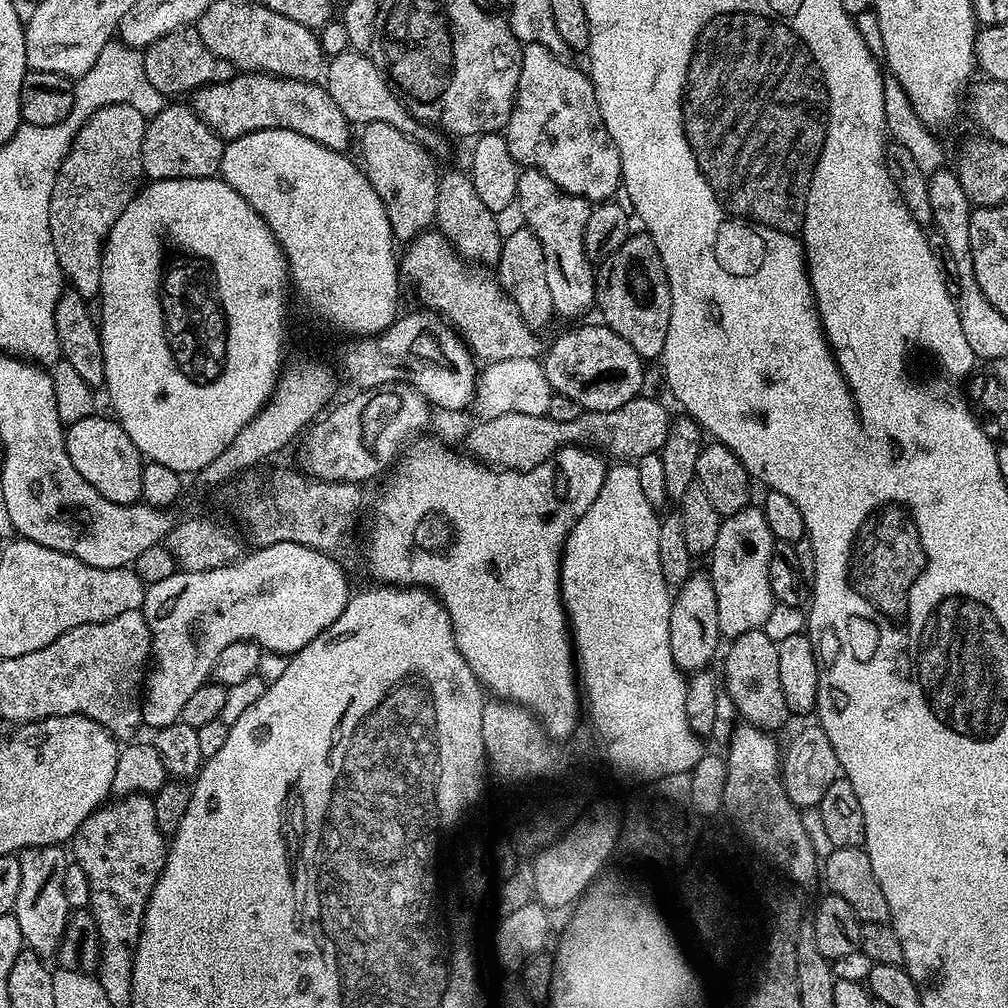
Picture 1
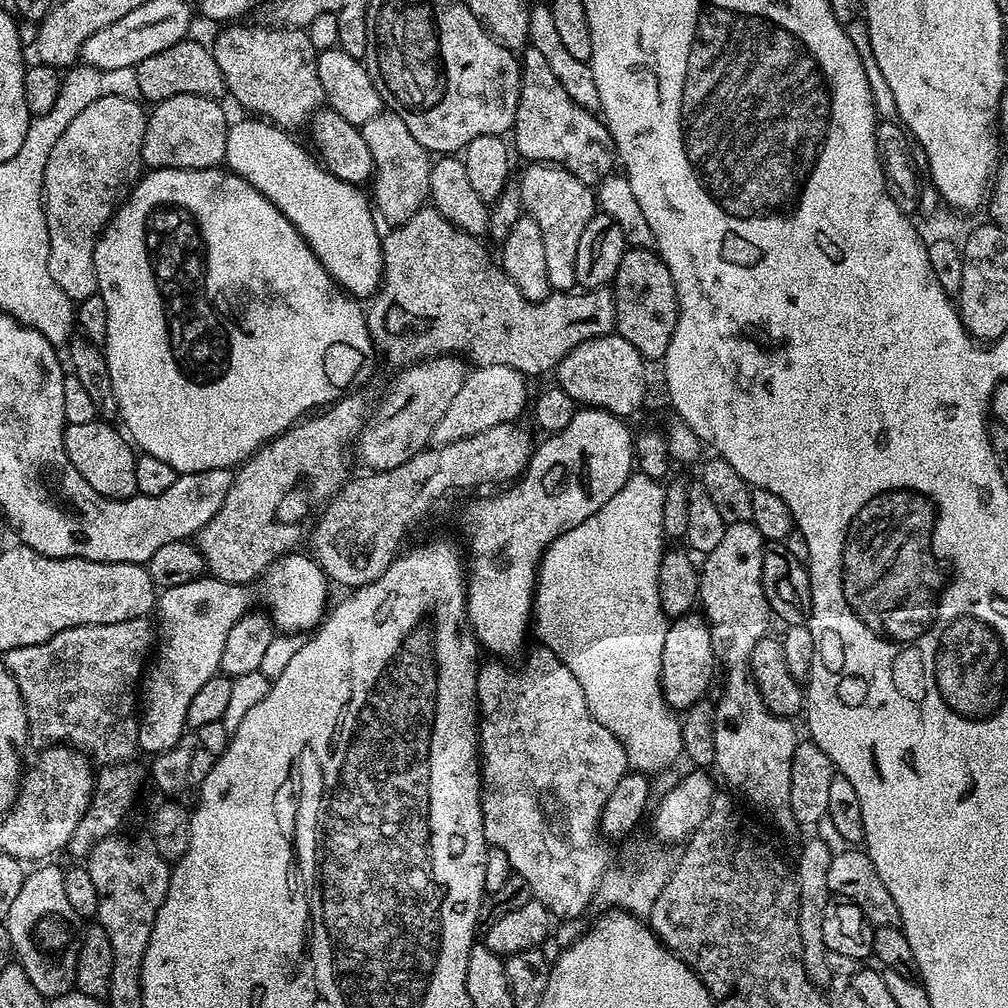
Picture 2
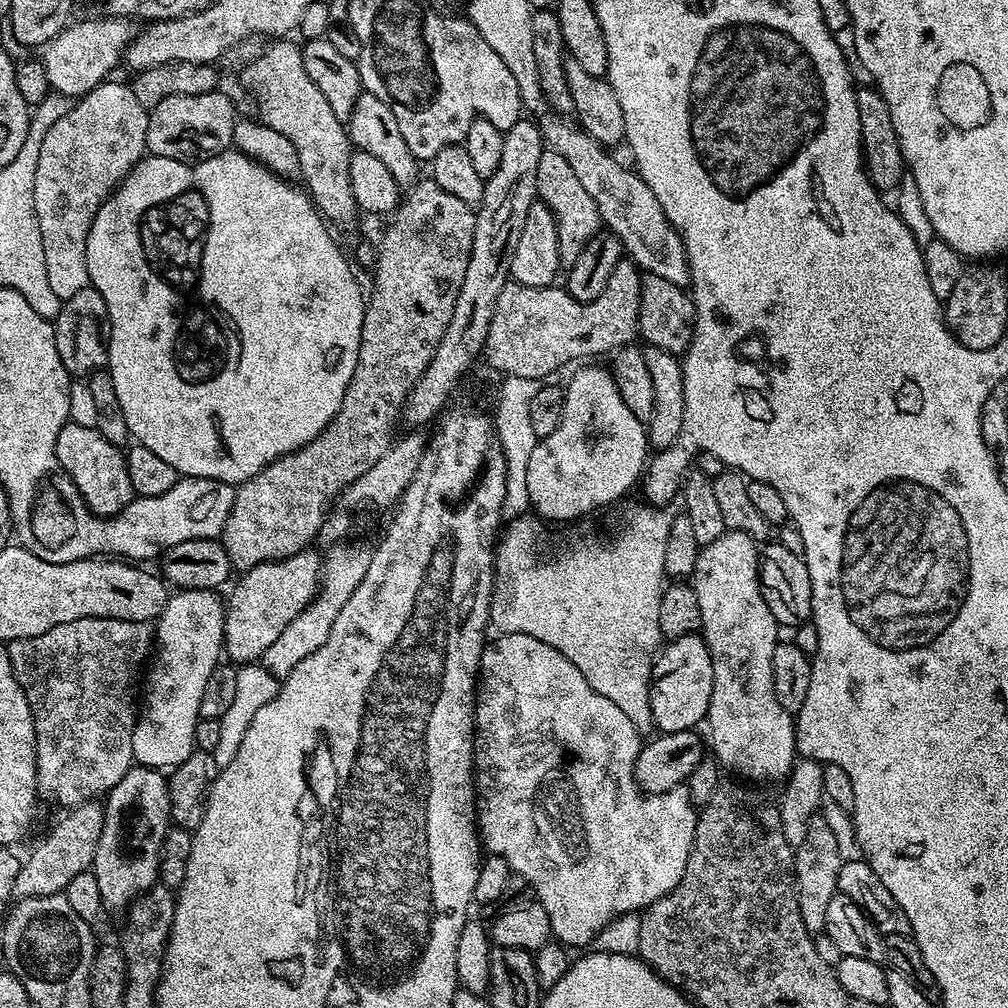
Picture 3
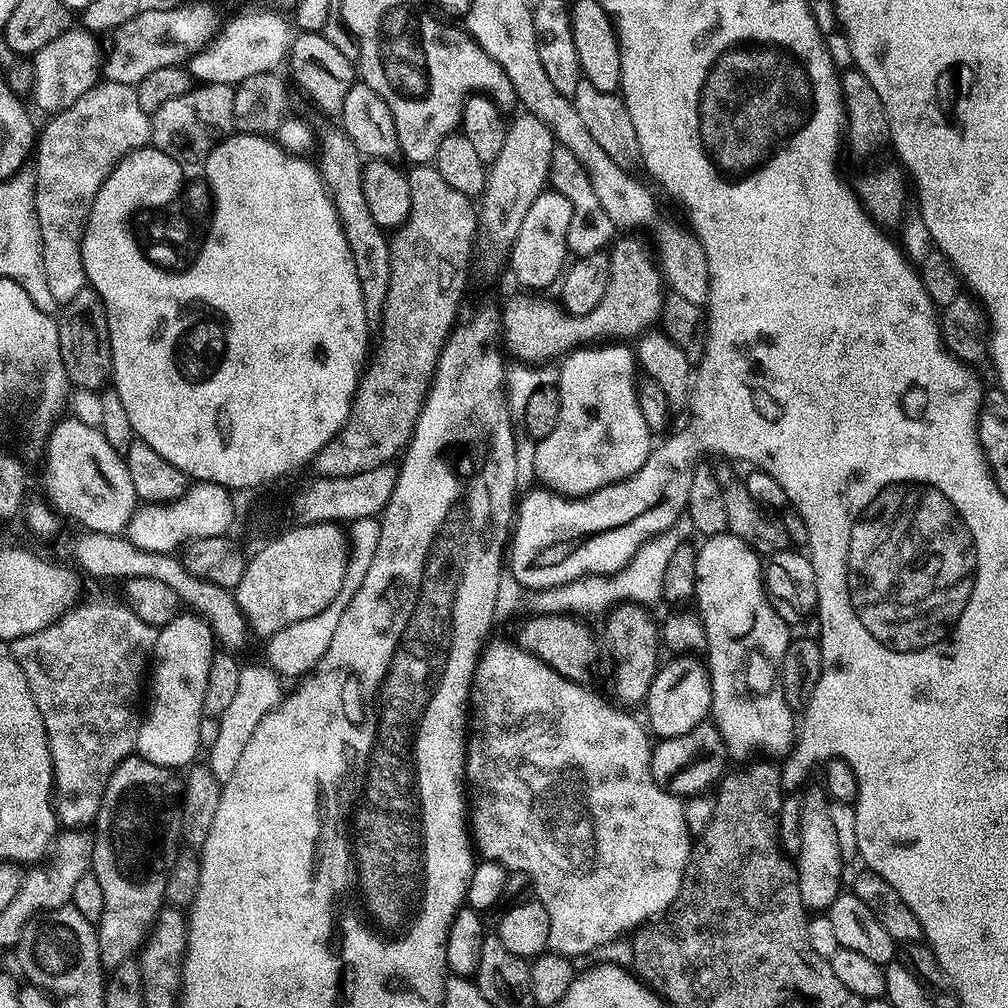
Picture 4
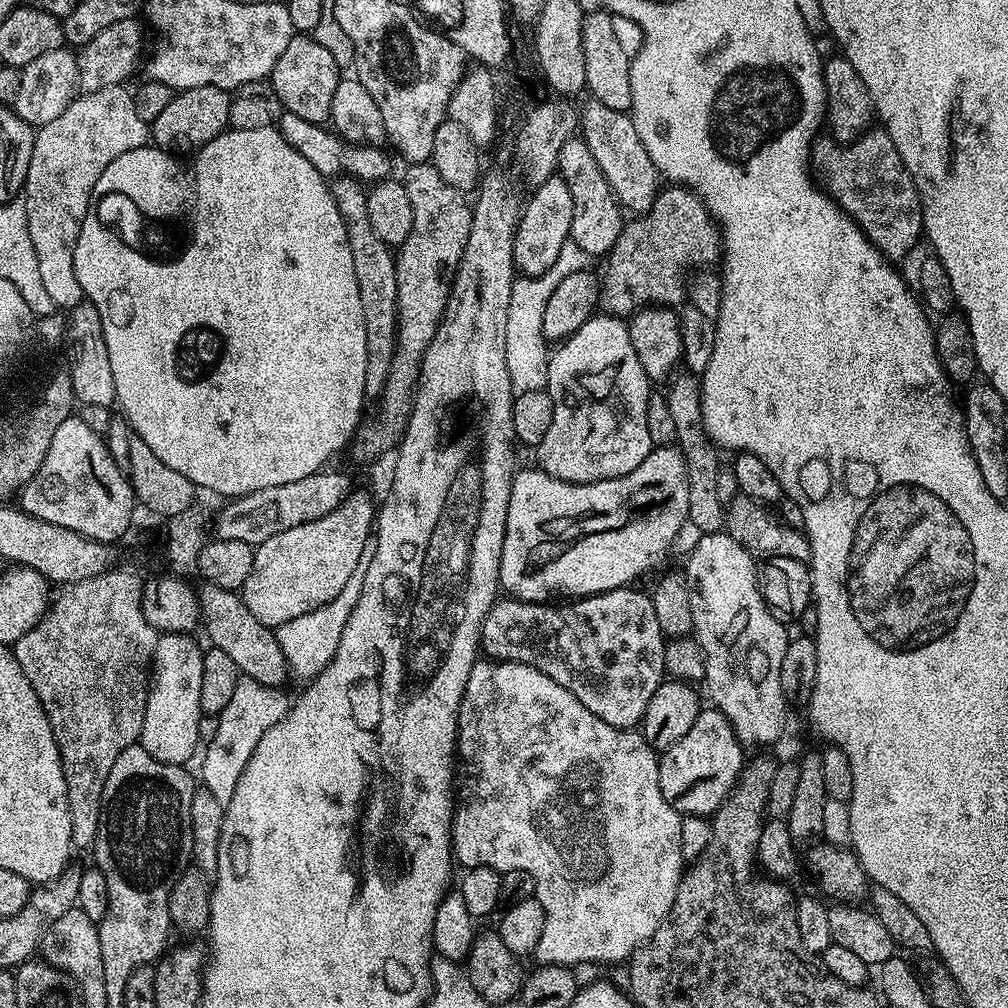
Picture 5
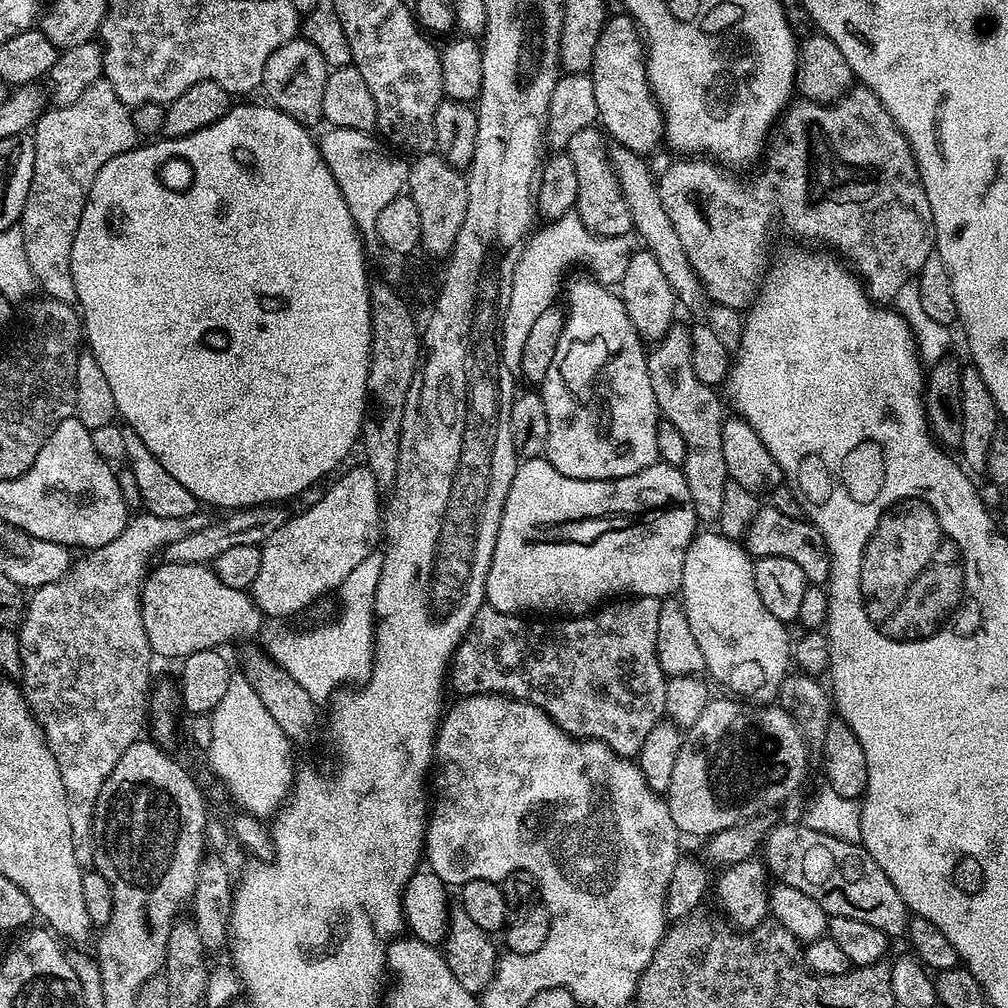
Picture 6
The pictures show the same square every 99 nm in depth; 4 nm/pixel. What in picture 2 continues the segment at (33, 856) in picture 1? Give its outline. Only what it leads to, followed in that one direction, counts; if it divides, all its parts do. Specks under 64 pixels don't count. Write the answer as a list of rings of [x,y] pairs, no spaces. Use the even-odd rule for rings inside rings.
[[[56,862],[41,863],[33,867],[36,868],[33,872],[31,869],[25,875],[22,890],[18,890],[6,921],[15,963],[26,970],[30,982],[34,982],[34,986],[38,986],[46,998],[65,996],[67,992],[73,991],[80,953],[79,947],[74,945],[82,924],[82,917],[74,914],[70,901],[66,899],[65,869],[52,863]]]

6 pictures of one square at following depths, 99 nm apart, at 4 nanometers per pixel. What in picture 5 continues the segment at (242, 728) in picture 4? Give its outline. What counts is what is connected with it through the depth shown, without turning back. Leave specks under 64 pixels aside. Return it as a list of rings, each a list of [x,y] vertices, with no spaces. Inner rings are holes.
[[[241,675],[233,697],[218,714],[218,731],[214,742],[205,747],[202,762],[203,787],[213,794],[222,805],[227,805],[233,797],[234,788],[241,778],[246,764],[266,729],[272,728],[285,717],[290,707],[290,700],[277,688],[266,687],[249,676]]]

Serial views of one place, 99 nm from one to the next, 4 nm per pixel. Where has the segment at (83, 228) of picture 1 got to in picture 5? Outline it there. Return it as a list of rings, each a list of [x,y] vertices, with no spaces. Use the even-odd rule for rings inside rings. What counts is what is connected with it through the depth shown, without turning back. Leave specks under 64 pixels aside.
[[[115,84],[109,88],[100,88],[97,92],[77,95],[66,106],[66,110],[54,118],[54,122],[46,122],[35,129],[34,154],[30,154],[30,166],[22,189],[22,203],[26,210],[30,242],[34,242],[34,254],[38,254],[38,271],[42,283],[60,310],[70,310],[86,300],[82,286],[78,286],[78,274],[74,274],[74,246],[78,242],[82,222],[92,201],[94,182],[102,178],[102,170],[106,170],[114,158],[145,147],[150,140],[149,125],[138,118],[133,93],[126,89],[127,87]]]

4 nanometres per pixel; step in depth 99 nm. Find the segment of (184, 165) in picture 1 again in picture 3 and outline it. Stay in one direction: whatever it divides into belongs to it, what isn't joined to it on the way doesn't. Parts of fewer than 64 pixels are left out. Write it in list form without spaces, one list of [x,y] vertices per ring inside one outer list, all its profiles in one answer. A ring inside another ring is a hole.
[[[222,91],[163,98],[148,113],[147,151],[154,156],[181,160],[183,164],[208,160],[219,152],[229,151],[233,147],[238,113],[232,109],[231,98]]]

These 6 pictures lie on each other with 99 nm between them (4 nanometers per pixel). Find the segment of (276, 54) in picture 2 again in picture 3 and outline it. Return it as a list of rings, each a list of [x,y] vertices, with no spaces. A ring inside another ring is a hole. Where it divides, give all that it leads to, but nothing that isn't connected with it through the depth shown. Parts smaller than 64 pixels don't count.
[[[294,46],[288,52],[288,60],[252,60],[244,68],[240,80],[244,88],[256,99],[256,108],[260,111],[259,119],[270,130],[278,130],[278,134],[292,143],[298,161],[298,172],[304,175],[307,191],[312,203],[316,205],[321,216],[329,225],[337,224],[340,228],[348,228],[358,217],[354,190],[350,190],[350,158],[354,145],[348,139],[348,130],[345,121],[340,120],[334,110],[330,110],[330,102],[322,95],[322,90],[310,82],[310,74],[306,74],[306,66],[302,66],[300,48]]]

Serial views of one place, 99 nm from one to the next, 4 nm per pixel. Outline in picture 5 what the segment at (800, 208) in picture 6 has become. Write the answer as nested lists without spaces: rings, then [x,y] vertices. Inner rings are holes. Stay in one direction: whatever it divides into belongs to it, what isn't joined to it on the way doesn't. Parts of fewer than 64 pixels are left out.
[[[880,126],[857,135],[852,142],[856,144],[849,143],[847,146],[837,142],[831,135],[824,135],[812,142],[810,149],[811,171],[817,177],[820,175],[824,180],[832,180],[833,190],[831,189],[830,192],[832,199],[856,221],[856,225],[864,231],[870,243],[885,258],[892,262],[903,261],[904,255],[915,244],[921,243],[924,231],[924,215],[920,205],[920,195],[914,186],[911,174],[906,170],[906,166],[898,154],[898,146],[894,146],[890,134]],[[668,186],[665,190],[657,191],[656,201],[652,204],[651,210],[643,213],[639,218],[632,218],[625,223],[624,229],[618,234],[618,242],[614,242],[612,251],[606,257],[608,263],[608,280],[606,276],[606,291],[602,296],[602,308],[605,313],[611,314],[617,318],[631,317],[632,313],[648,305],[652,306],[677,306],[676,304],[683,305],[686,300],[686,280],[684,284],[684,272],[688,272],[691,268],[700,268],[696,270],[704,270],[707,264],[712,264],[716,259],[721,259],[722,256],[722,228],[720,224],[713,219],[712,213],[709,212],[707,206],[704,204],[703,199],[697,193],[693,192],[691,188],[683,186]]]

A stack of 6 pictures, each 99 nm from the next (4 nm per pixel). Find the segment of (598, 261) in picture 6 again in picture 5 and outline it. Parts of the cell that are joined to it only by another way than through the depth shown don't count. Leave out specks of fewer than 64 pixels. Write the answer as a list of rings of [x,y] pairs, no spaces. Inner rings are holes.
[[[569,242],[565,244],[562,254],[558,254],[558,262],[554,262],[554,266],[546,270],[546,274],[541,276],[520,274],[512,281],[510,314],[506,318],[506,366],[510,370],[513,385],[547,385],[550,348],[542,334],[542,313],[546,311],[546,302],[550,302],[550,294],[554,294],[558,282],[562,282],[562,278],[566,278],[571,272],[581,271],[585,267],[584,263],[586,257],[582,249]]]

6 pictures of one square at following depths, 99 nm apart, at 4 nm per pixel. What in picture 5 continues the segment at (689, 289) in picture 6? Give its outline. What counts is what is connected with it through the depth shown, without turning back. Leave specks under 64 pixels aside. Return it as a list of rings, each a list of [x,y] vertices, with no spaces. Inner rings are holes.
[[[594,99],[580,112],[582,139],[590,146],[590,154],[602,166],[602,174],[606,174],[606,182],[612,187],[620,202],[621,209],[632,211],[632,214],[643,214],[651,210],[656,201],[658,191],[658,173],[650,154],[646,154],[646,146],[642,146],[642,138],[638,138],[638,130],[634,130],[634,122],[628,112],[610,110],[610,106],[602,106],[602,102]]]

